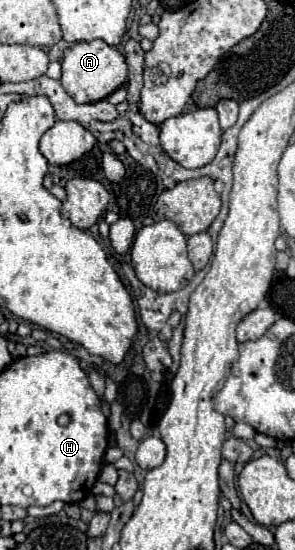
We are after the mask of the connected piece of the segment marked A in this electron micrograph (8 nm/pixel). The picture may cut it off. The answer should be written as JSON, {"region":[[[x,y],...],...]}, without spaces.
{"region":[[[104,40],[78,42],[72,48],[64,50],[64,56],[62,56],[62,78],[60,78],[60,82],[62,82],[64,90],[78,104],[104,100],[114,90],[118,90],[120,86],[124,86],[126,80],[128,80],[128,66],[126,66],[124,54],[118,48],[108,46]]]}

